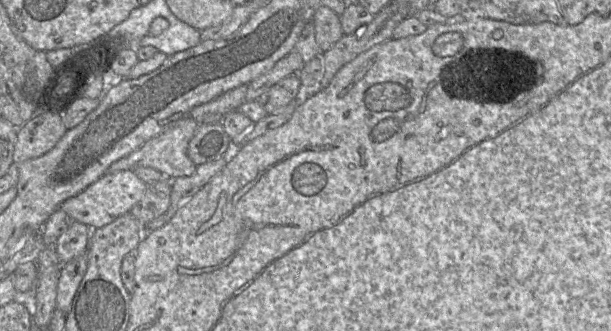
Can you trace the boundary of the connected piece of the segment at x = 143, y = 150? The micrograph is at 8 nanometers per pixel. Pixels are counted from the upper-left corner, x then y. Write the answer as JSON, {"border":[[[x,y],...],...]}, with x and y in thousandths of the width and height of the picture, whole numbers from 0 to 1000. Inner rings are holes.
{"border":[[[311,350],[291,363],[277,390],[242,423],[219,459],[183,492],[177,520],[216,514],[223,505],[236,502],[262,517],[277,541],[313,532],[321,517],[322,498],[308,468],[308,441],[326,378],[327,372]]]}

